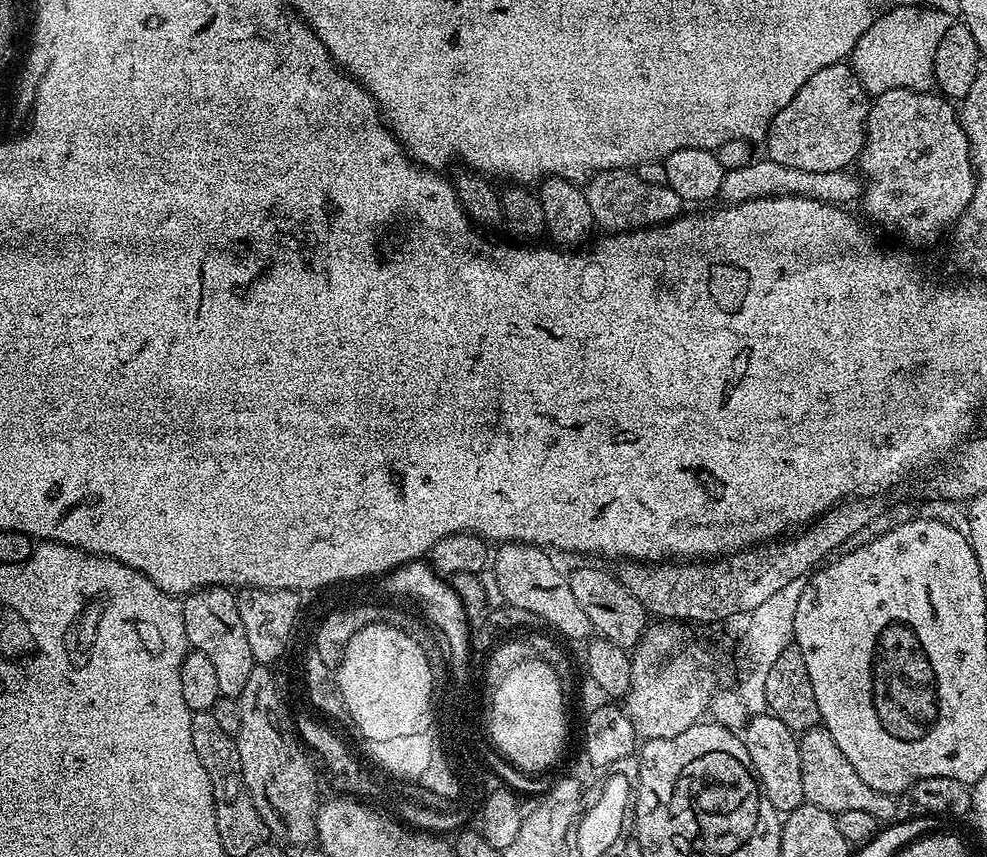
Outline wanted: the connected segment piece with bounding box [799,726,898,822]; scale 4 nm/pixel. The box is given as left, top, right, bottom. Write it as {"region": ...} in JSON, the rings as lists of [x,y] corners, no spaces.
{"region":[[[823,726],[806,730],[800,737],[800,757],[802,758],[802,790],[805,801],[822,810],[833,814],[842,810],[863,810],[875,820],[892,822],[897,819],[895,795],[886,792],[876,792],[846,762],[846,754],[838,750],[838,742],[830,738],[830,734]]]}

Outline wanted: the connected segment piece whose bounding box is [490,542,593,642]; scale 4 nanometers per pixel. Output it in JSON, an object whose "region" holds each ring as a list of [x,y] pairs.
{"region":[[[504,542],[495,549],[494,559],[491,561],[491,571],[496,573],[498,587],[502,590],[505,605],[517,607],[521,610],[530,610],[538,614],[538,618],[545,625],[557,628],[564,636],[572,640],[587,641],[593,635],[590,618],[586,618],[586,610],[578,606],[570,591],[570,582],[565,573],[560,573],[560,568],[551,560],[545,549],[534,544],[518,544]]]}

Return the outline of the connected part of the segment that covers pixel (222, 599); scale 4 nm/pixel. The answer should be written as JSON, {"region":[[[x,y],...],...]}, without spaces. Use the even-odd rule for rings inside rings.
{"region":[[[215,584],[209,588],[199,588],[183,597],[186,638],[195,651],[206,654],[218,678],[218,690],[222,696],[236,698],[246,685],[254,661],[250,654],[250,642],[246,642],[246,629],[242,627],[242,618],[238,615],[236,592]]]}

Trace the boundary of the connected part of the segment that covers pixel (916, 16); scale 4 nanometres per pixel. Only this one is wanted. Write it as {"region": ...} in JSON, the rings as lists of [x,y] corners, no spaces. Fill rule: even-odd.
{"region":[[[901,2],[897,8],[888,8],[872,23],[870,30],[858,38],[850,57],[852,72],[862,82],[864,91],[873,97],[886,90],[913,88],[919,92],[934,84],[934,50],[942,42],[942,34],[954,22],[943,8],[929,8]]]}

